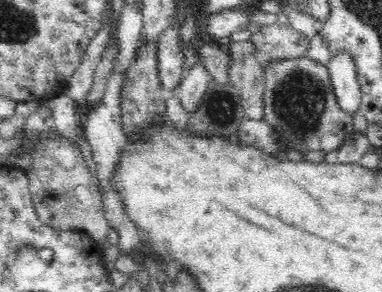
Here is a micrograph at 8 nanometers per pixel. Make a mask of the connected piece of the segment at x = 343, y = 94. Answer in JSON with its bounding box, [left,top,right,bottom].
[327,52,362,116]

